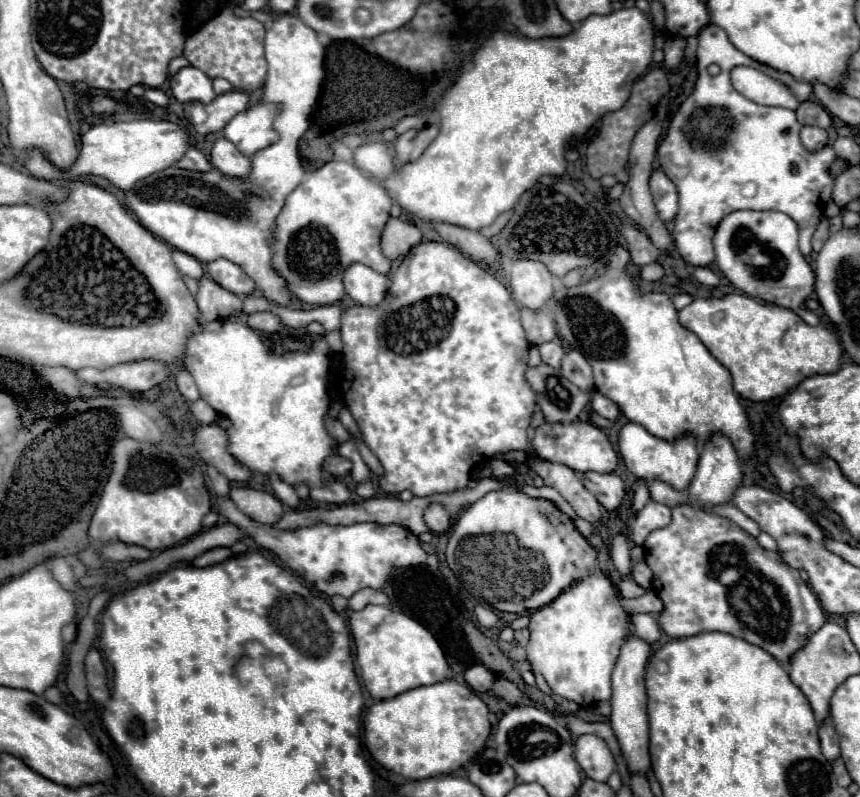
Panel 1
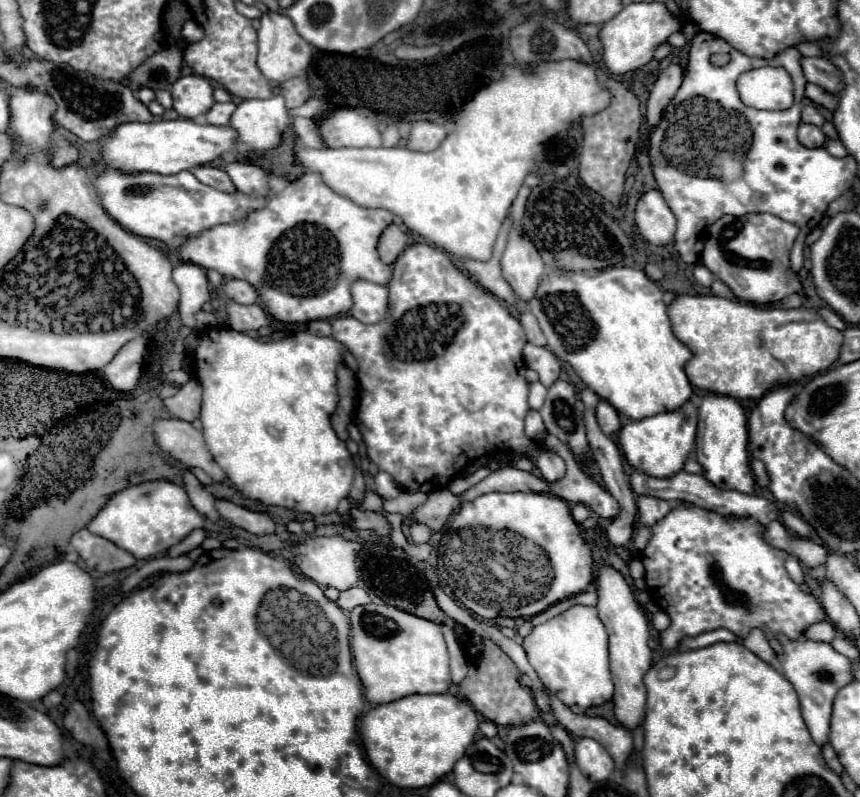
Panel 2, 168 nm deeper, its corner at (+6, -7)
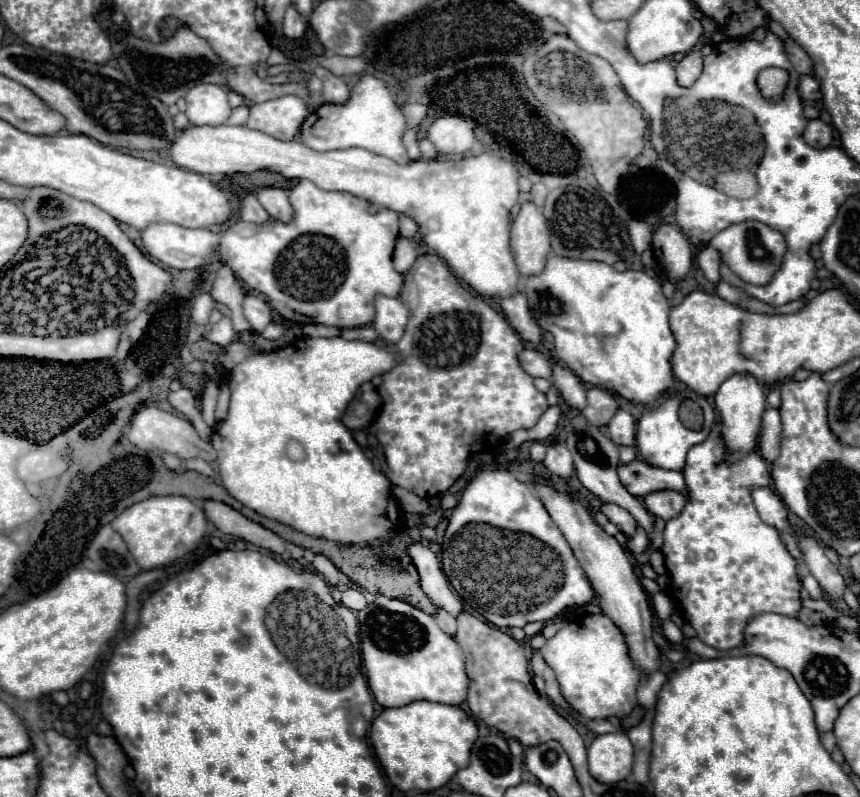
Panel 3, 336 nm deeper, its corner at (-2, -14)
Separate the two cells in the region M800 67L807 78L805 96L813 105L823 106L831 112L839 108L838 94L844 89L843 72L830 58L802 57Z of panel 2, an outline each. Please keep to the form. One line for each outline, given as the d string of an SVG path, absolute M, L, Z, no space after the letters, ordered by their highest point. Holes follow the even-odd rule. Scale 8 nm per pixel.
M802 57L800 67L809 83L822 87L832 95L838 95L844 89L843 72L839 70L830 58Z
M808 82L804 94L813 102L813 105L823 106L831 112L835 112L839 108L838 95L832 95L830 92L823 90L822 87L817 87L817 85Z

